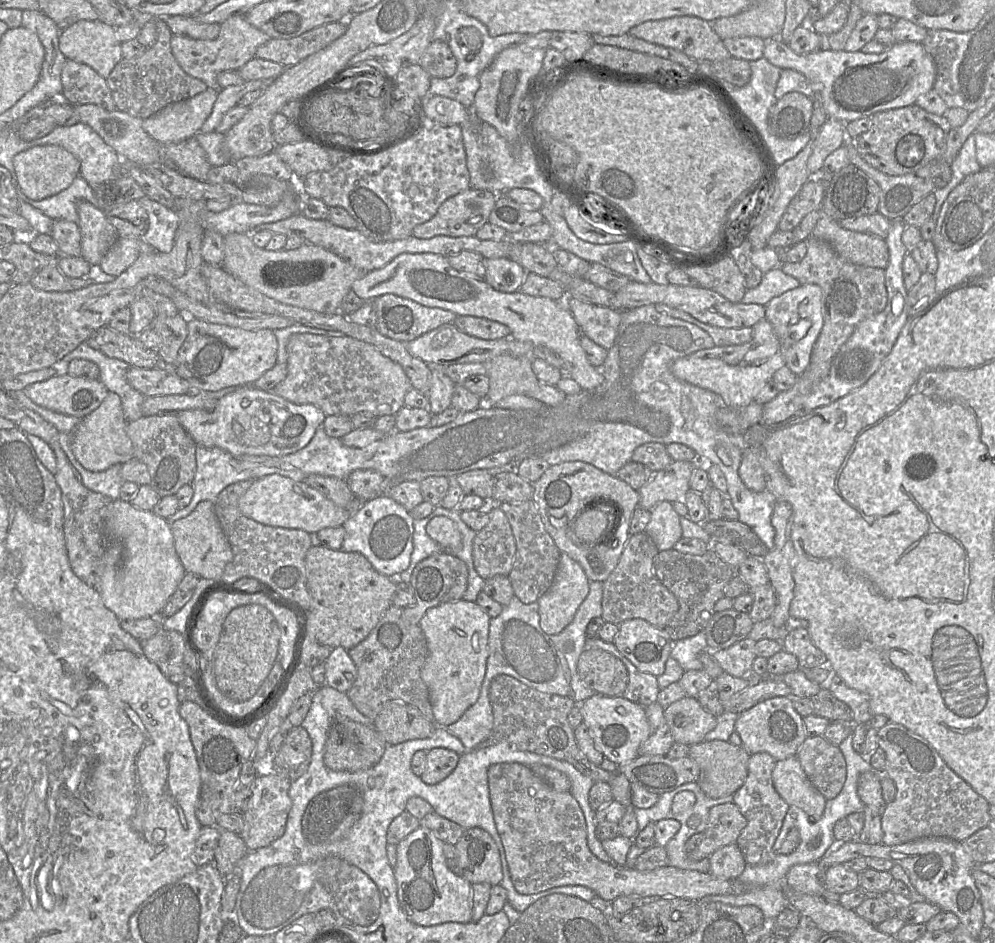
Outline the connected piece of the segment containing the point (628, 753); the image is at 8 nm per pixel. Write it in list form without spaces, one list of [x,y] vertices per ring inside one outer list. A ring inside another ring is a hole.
[[[594,694],[580,705],[583,722],[587,725],[595,747],[604,757],[623,765],[639,756],[639,749],[649,734],[645,707],[623,696]]]

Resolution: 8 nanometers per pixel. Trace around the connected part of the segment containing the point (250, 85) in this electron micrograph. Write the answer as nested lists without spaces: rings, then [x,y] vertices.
[[[254,80],[244,82],[239,85],[232,85],[218,91],[216,102],[212,112],[207,120],[203,123],[200,132],[211,133],[216,130],[223,116],[237,105],[239,100],[248,92],[254,90],[264,91],[274,80]]]

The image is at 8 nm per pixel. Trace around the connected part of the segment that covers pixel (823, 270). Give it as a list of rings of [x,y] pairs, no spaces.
[[[810,236],[805,257],[796,263],[781,264],[782,271],[796,278],[801,285],[816,284],[822,290],[824,323],[815,342],[810,364],[799,375],[794,386],[763,405],[761,423],[778,424],[794,415],[804,414],[803,404],[817,385],[829,374],[831,363],[841,346],[849,339],[859,322],[881,312],[887,304],[885,269],[856,265],[844,261],[832,246]]]

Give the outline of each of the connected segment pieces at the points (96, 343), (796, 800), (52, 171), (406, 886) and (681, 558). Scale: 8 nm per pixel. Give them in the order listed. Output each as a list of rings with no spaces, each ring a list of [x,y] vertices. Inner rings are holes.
[[[129,307],[114,313],[107,326],[97,329],[85,341],[91,348],[111,358],[120,359],[130,366],[155,368],[164,366],[158,350],[146,348],[137,336],[130,334],[131,310]]]
[[[797,756],[776,761],[772,778],[775,790],[789,806],[800,808],[816,821],[822,817],[827,800],[811,784]]]
[[[57,145],[35,146],[13,158],[17,182],[27,198],[35,201],[51,197],[68,188],[80,171],[76,157]]]
[[[418,827],[397,844],[394,875],[399,904],[406,917],[420,926],[434,926],[447,922],[472,921],[472,885],[447,866],[442,842],[425,827]]]
[[[710,547],[703,554],[682,553],[675,548],[659,551],[654,559],[654,573],[678,600],[678,611],[664,627],[670,638],[677,642],[704,631],[716,612],[716,602],[724,597],[724,588],[736,571]]]

